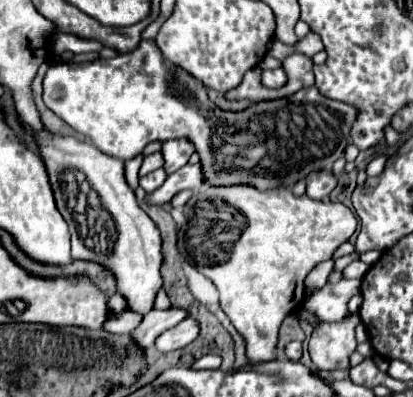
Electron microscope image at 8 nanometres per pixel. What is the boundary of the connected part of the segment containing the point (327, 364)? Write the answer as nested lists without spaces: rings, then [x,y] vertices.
[[[351,315],[339,323],[323,323],[313,329],[313,337],[309,341],[309,355],[319,371],[349,369],[349,357],[357,347],[357,323],[361,323],[359,315]]]

